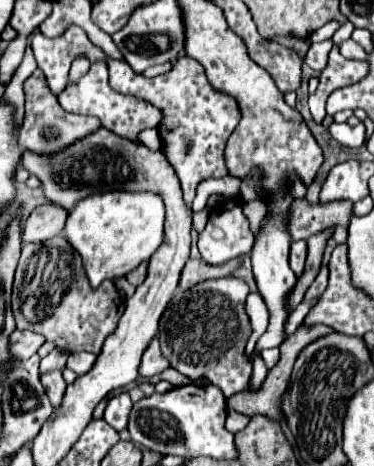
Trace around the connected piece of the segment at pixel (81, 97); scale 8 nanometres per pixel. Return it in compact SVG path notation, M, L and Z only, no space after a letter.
M98 60L90 66L90 70L78 78L76 82L68 82L66 88L58 94L60 106L66 112L74 112L74 114L88 114L88 116L96 116L100 118L102 126L122 138L128 138L132 142L138 142L138 134L144 128L156 128L164 114L160 108L152 106L148 100L136 98L136 96L126 96L120 92L114 92L108 84L108 66L106 60Z

